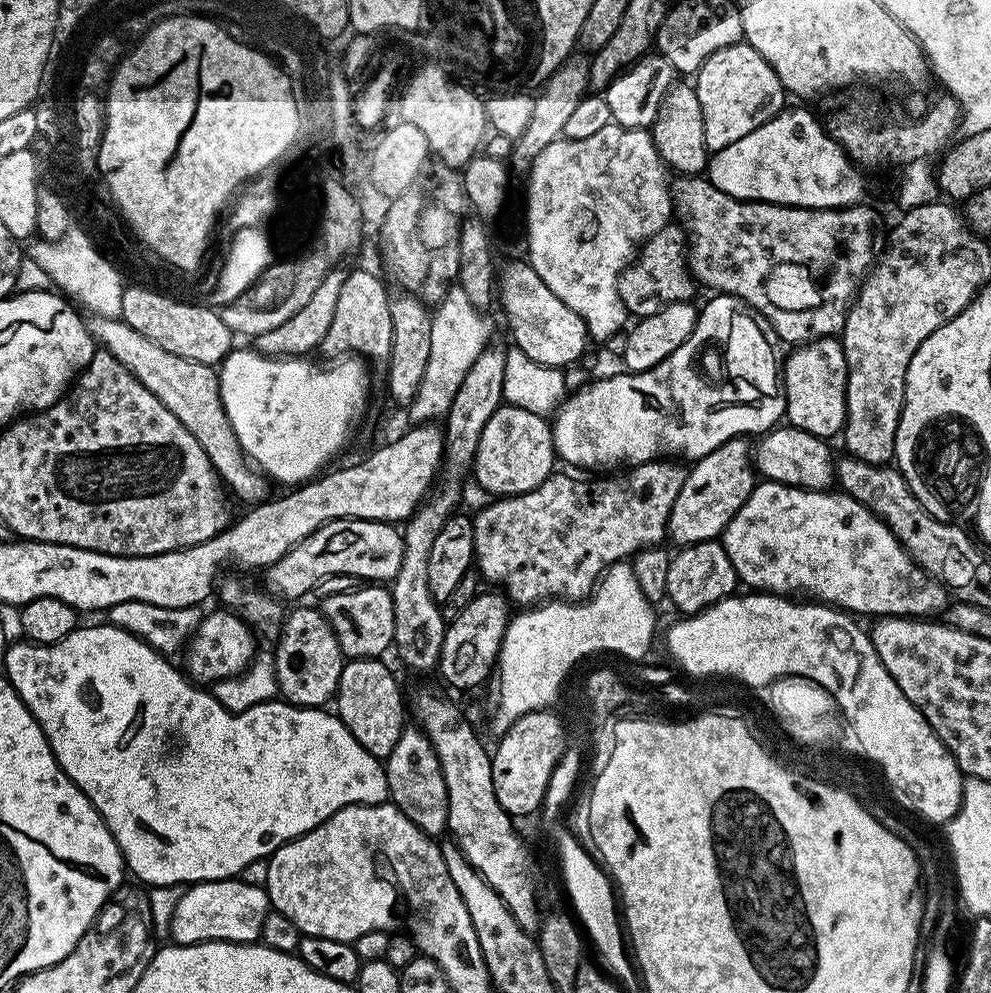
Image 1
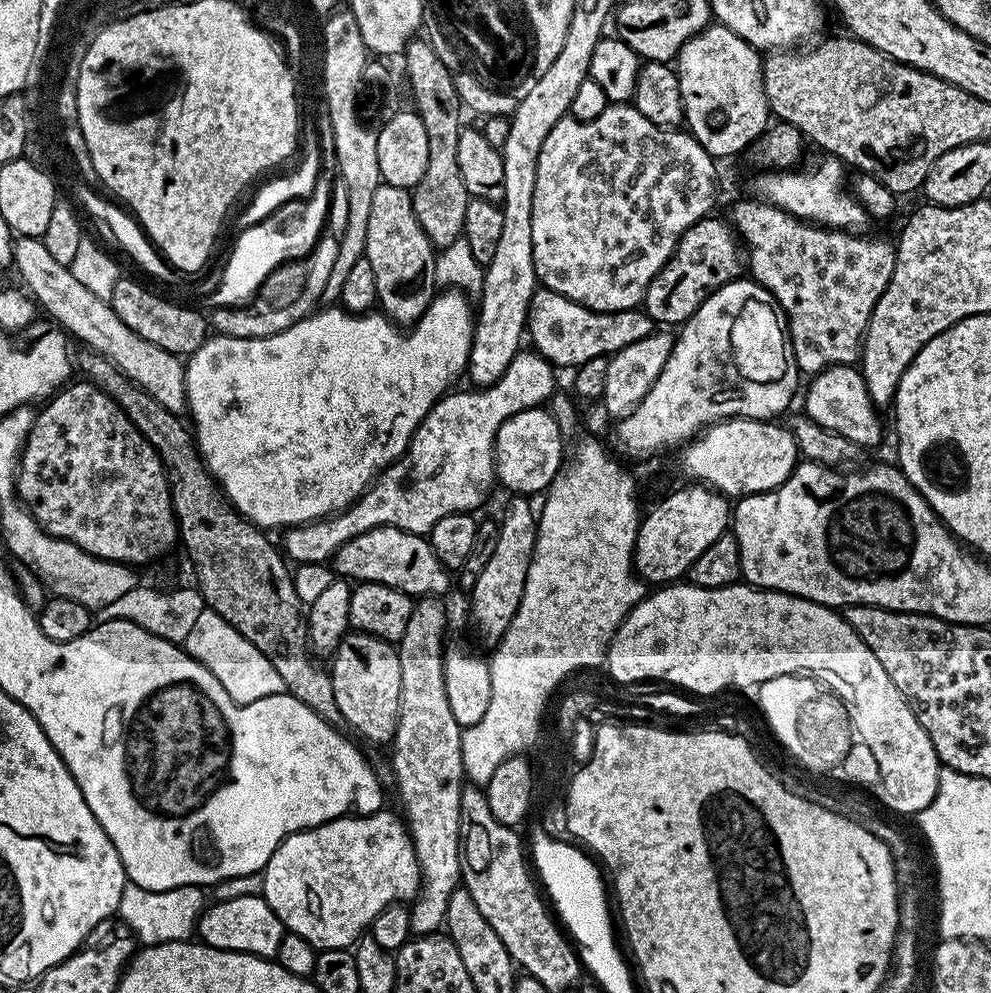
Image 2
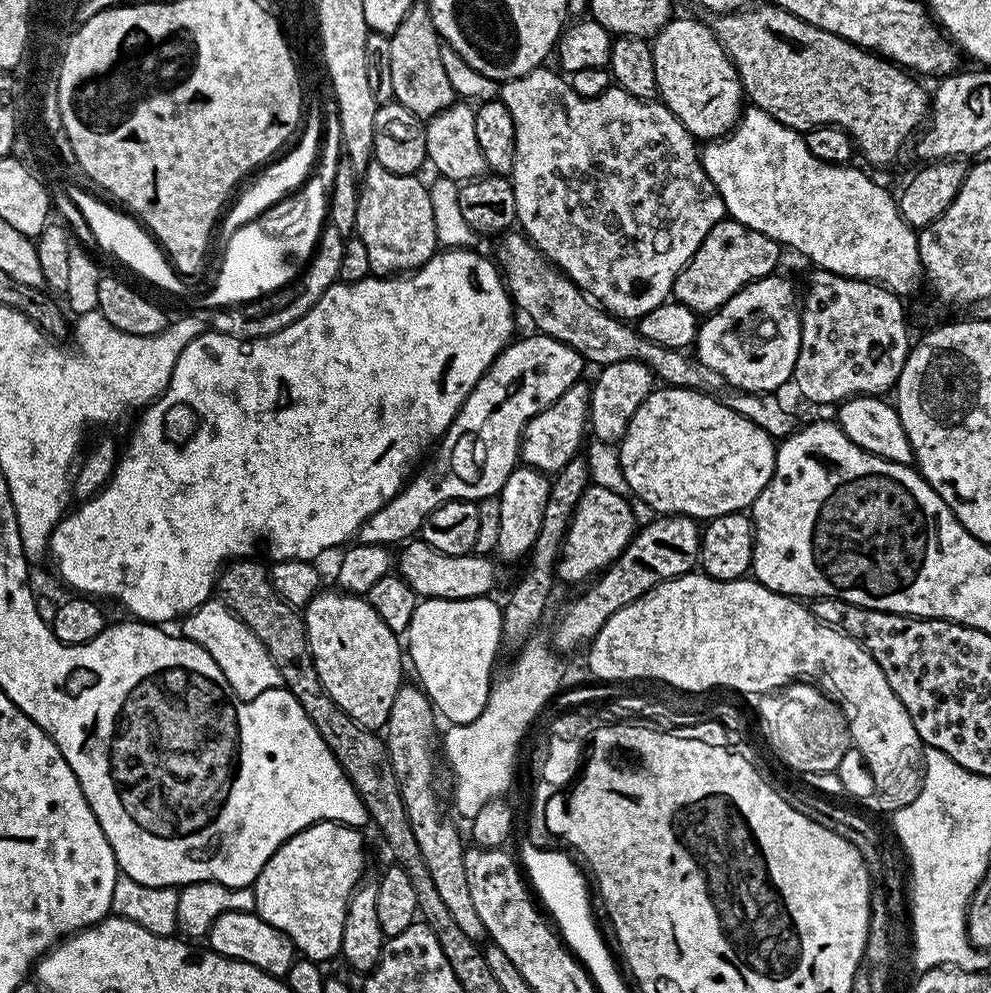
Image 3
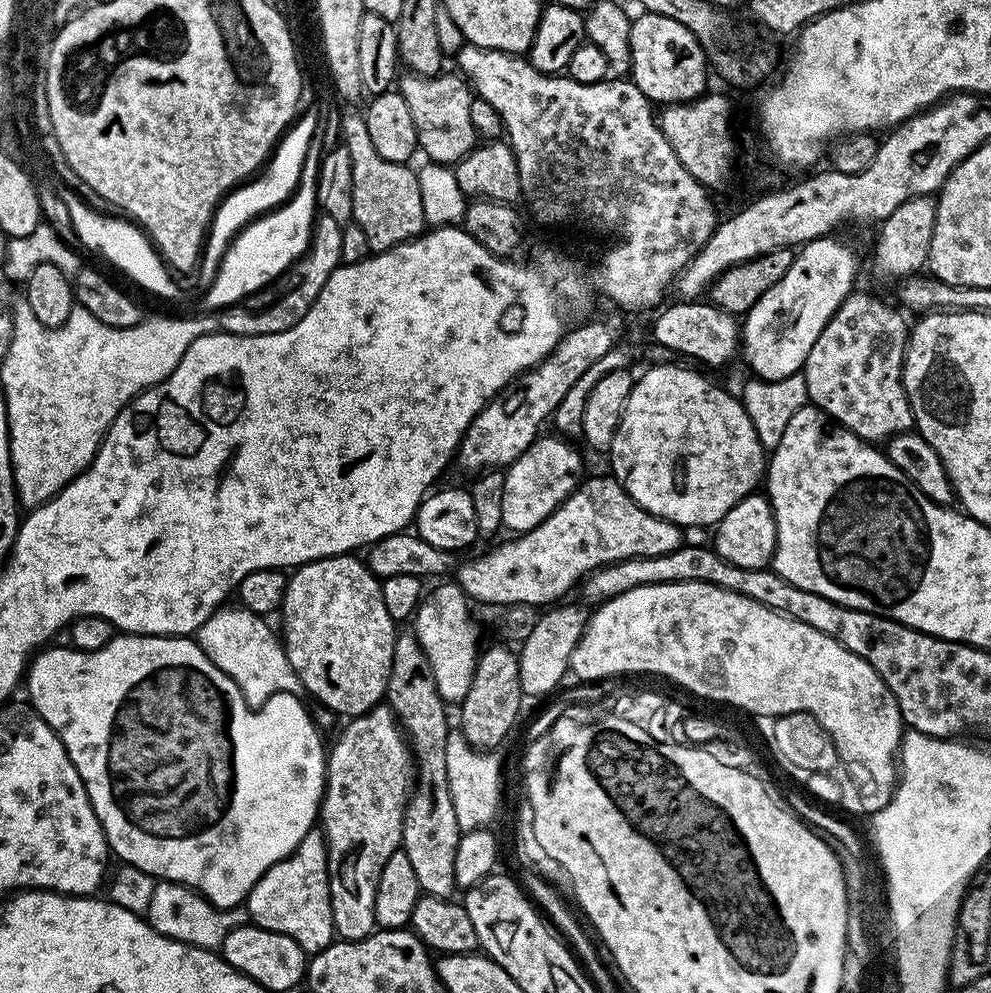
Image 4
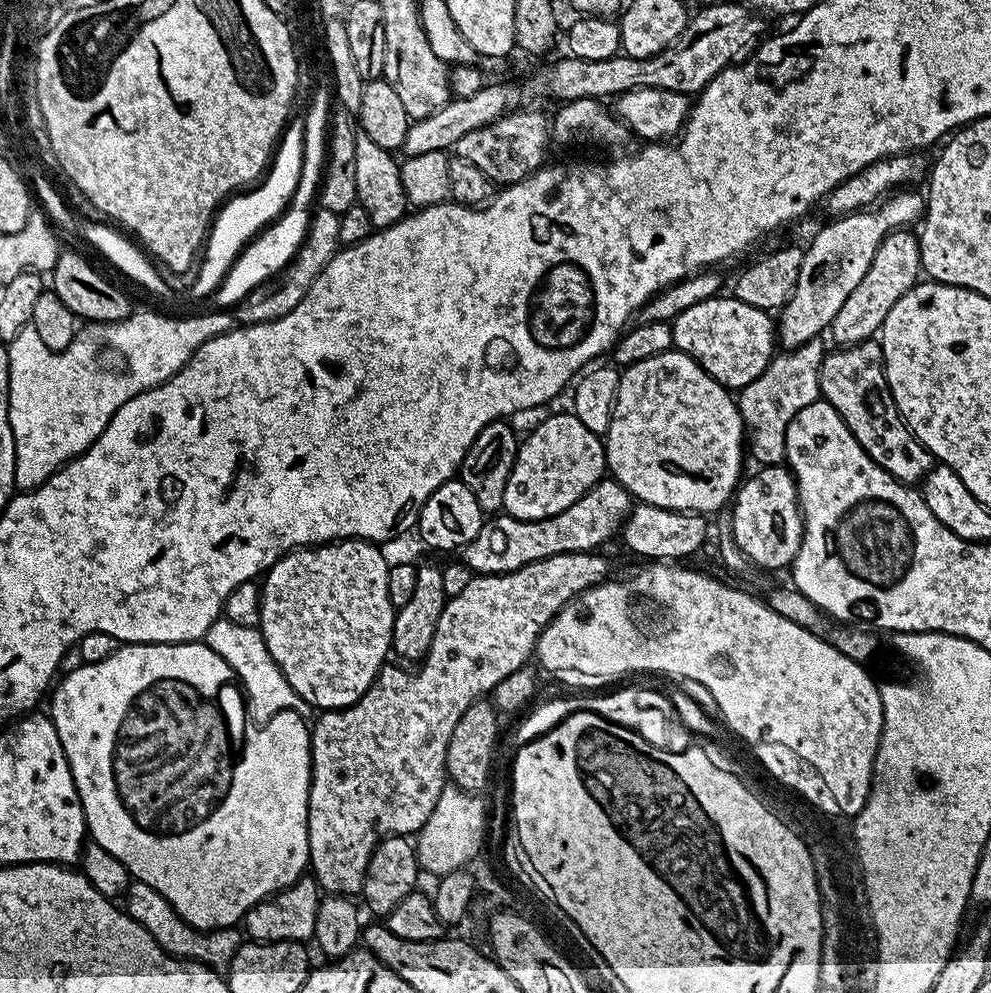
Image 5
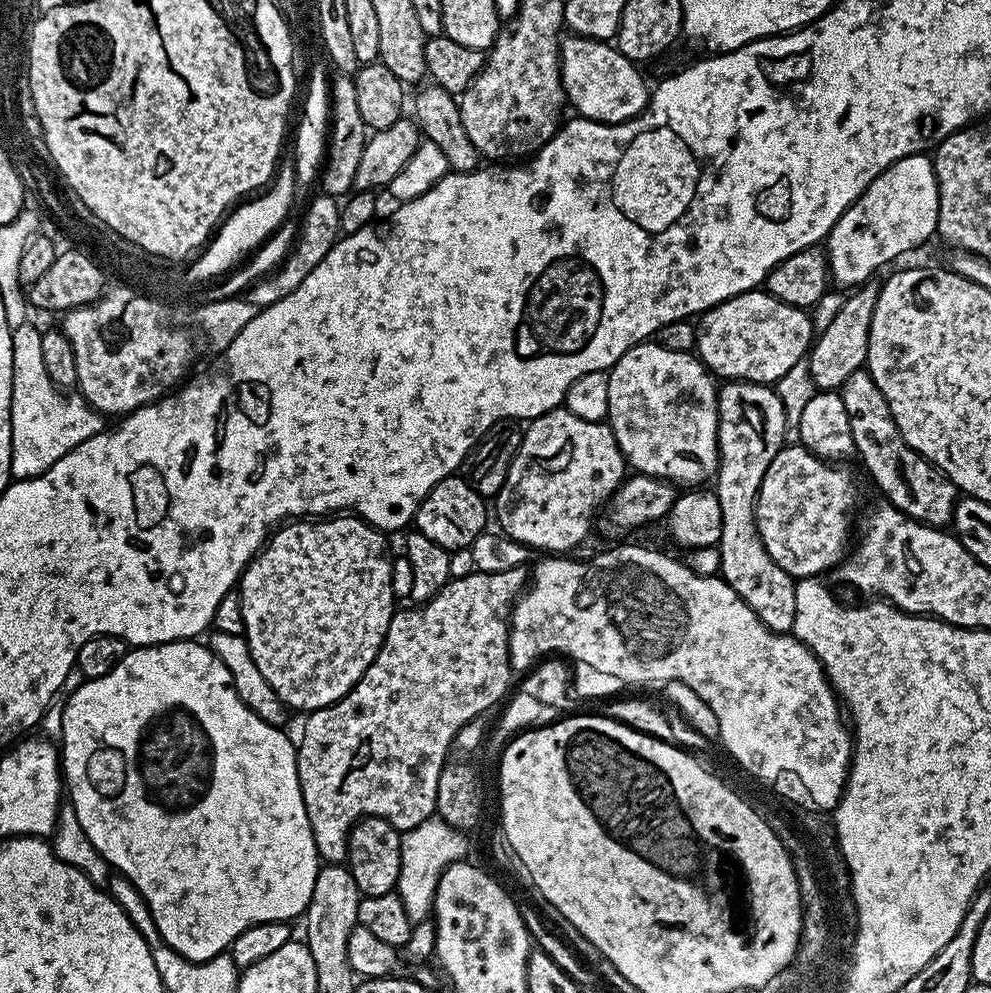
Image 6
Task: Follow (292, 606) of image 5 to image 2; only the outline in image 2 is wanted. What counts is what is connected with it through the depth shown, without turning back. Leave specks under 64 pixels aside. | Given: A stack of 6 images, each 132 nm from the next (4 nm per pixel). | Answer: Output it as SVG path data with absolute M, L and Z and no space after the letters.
M352 630L336 647L330 663L332 663L330 675L334 686L334 698L338 702L338 710L342 710L345 725L349 729L357 728L366 739L373 740L376 744L387 745L396 735L396 723L400 709L402 666L400 665L399 651L389 641L379 640L376 636Z

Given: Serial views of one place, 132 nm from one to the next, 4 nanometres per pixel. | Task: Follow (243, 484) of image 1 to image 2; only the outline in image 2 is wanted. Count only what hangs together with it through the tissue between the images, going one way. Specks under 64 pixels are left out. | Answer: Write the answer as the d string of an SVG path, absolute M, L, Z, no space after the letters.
M20 236L12 246L12 264L17 274L24 279L23 287L30 293L31 299L37 305L40 303L73 341L81 340L85 349L112 361L112 365L123 376L133 380L142 390L146 390L146 394L162 402L166 410L180 414L187 409L185 361L175 352L162 350L162 346L154 346L154 342L146 342L146 338L134 334L134 330L130 330L130 326L126 326L126 322L122 322L122 318L114 314L109 301L98 298L98 294L93 294L91 290L86 290L86 286L82 286L82 282L74 278L69 265L57 262L50 255L43 239Z

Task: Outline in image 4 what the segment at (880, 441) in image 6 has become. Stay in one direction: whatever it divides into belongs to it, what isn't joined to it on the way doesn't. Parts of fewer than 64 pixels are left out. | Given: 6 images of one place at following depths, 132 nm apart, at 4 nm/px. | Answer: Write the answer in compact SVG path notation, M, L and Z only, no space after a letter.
M853 291L844 299L842 306L838 306L830 322L826 322L822 334L818 334L818 342L810 346L810 354L802 369L809 401L837 424L869 442L887 441L899 432L909 431L914 424L912 407L904 389L904 351L908 349L910 324L904 321L905 313L896 308L891 308L876 296Z

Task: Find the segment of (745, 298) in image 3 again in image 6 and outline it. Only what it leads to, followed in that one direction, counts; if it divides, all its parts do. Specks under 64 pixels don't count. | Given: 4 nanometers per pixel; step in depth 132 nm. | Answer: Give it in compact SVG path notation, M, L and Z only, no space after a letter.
M913 154L896 160L870 186L866 186L864 193L856 199L850 207L834 222L834 226L826 237L826 251L828 254L828 271L831 279L836 280L841 289L852 290L863 286L873 279L872 275L883 264L904 256L915 250L919 244L927 242L931 236L937 235L938 226L938 178L933 157L928 154Z

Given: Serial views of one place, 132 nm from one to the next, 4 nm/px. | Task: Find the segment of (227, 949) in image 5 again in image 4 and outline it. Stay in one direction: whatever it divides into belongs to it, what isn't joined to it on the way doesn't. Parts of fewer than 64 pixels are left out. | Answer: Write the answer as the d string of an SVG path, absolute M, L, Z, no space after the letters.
M160 880L156 882L154 892L150 897L146 919L151 928L158 930L158 934L166 938L174 938L178 942L195 948L220 950L223 949L230 930L238 930L244 924L249 923L250 917L247 907L219 908L210 903L195 888L175 884L173 880Z

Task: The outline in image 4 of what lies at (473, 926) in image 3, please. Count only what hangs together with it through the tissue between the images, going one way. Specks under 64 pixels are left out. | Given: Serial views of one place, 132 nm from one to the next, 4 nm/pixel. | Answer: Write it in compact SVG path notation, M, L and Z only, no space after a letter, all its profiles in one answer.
M401 631L394 642L386 704L396 716L414 757L414 783L404 811L400 839L402 850L406 858L410 858L421 893L448 898L457 891L454 854L458 854L462 835L458 817L454 815L450 782L446 778L446 738L450 725L444 709L446 702L438 694L434 670L430 670L430 658L426 658L415 631Z

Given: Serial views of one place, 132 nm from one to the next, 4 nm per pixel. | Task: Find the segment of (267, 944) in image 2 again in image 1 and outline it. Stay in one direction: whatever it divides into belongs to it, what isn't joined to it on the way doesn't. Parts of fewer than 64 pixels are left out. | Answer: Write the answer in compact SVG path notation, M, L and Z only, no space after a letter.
M243 879L205 880L186 887L181 900L174 910L170 936L178 944L205 944L211 940L225 940L231 944L254 944L260 940L262 924L270 911L267 891L259 884L245 884Z

